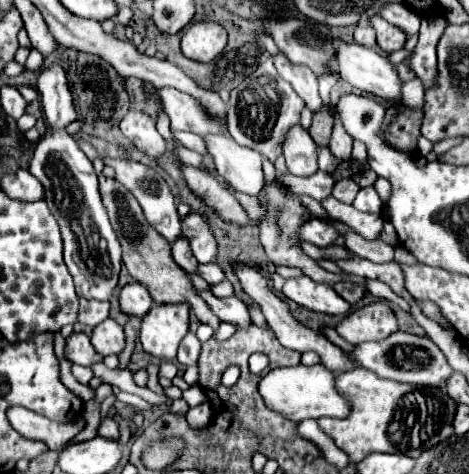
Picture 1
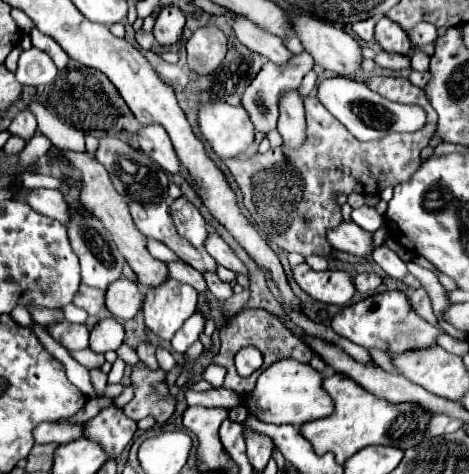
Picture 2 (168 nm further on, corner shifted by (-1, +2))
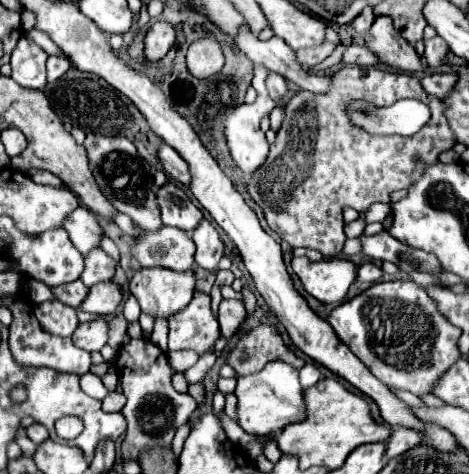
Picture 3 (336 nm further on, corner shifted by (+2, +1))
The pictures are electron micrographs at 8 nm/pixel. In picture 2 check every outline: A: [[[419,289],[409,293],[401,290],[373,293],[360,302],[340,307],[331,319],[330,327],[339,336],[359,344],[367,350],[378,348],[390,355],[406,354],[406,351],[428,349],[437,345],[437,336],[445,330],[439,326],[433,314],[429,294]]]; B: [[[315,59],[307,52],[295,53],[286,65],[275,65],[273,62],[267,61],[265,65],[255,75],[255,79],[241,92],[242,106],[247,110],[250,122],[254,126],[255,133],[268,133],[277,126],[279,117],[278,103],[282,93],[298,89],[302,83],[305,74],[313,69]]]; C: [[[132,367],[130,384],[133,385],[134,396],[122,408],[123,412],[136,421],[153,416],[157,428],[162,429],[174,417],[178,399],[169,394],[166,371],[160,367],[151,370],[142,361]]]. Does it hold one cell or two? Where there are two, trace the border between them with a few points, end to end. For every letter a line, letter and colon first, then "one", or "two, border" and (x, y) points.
A: two, border (408, 293), (410, 305), (441, 333)
B: one
C: one

